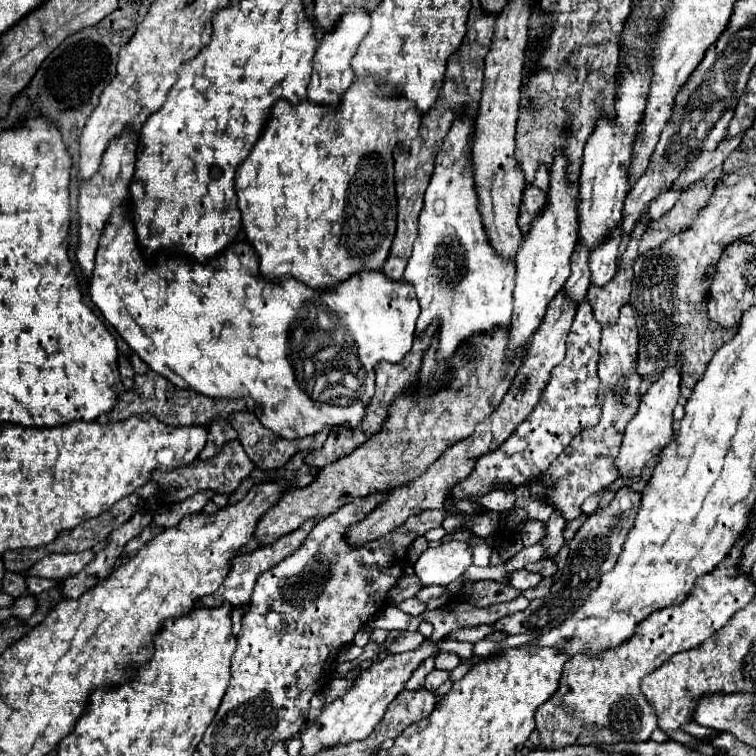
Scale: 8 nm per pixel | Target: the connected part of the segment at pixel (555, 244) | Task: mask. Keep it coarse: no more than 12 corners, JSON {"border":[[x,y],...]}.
{"border":[[553,156],[549,198],[517,248],[509,350],[569,278],[579,188]]}

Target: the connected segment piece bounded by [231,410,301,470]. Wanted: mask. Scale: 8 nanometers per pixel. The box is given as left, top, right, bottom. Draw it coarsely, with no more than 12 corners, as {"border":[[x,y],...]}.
{"border":[[249,410],[231,424],[257,468],[287,464],[301,440],[291,442],[263,428]]}

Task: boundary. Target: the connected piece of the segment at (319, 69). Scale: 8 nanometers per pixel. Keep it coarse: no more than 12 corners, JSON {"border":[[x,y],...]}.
{"border":[[351,8],[323,34],[307,98],[333,108],[355,78],[369,12]]}

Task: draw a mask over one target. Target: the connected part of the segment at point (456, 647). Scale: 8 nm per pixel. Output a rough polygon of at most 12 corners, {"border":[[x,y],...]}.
{"border":[[447,640],[441,652],[455,652],[469,660],[473,654],[471,642]]}

